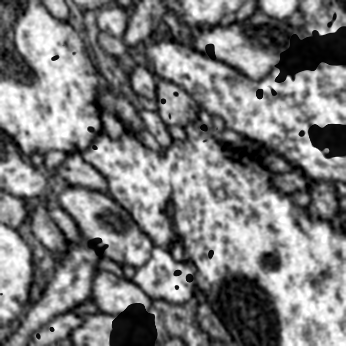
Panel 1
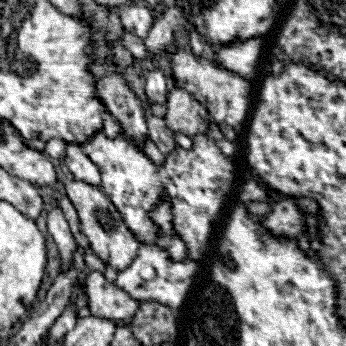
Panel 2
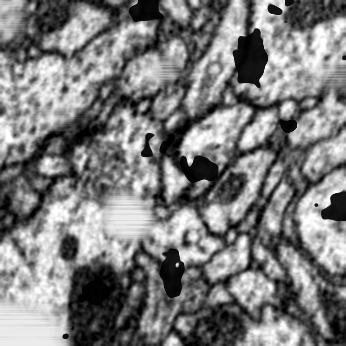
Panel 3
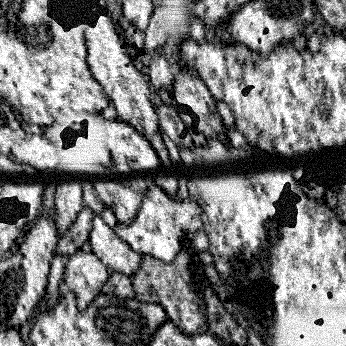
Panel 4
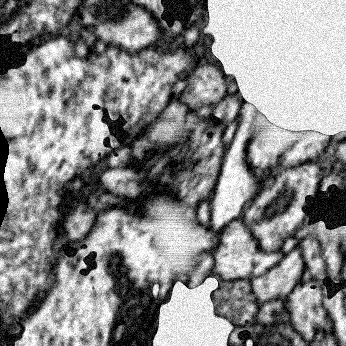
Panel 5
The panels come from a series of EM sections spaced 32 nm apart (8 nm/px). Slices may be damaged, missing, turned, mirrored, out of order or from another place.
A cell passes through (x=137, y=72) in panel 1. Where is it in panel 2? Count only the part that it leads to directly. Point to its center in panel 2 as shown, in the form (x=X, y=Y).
(x=156, y=89)

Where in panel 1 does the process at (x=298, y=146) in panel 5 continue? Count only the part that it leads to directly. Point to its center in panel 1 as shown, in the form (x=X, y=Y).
(x=80, y=174)

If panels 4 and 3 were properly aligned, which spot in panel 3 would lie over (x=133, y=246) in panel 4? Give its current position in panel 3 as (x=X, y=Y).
(x=208, y=258)

